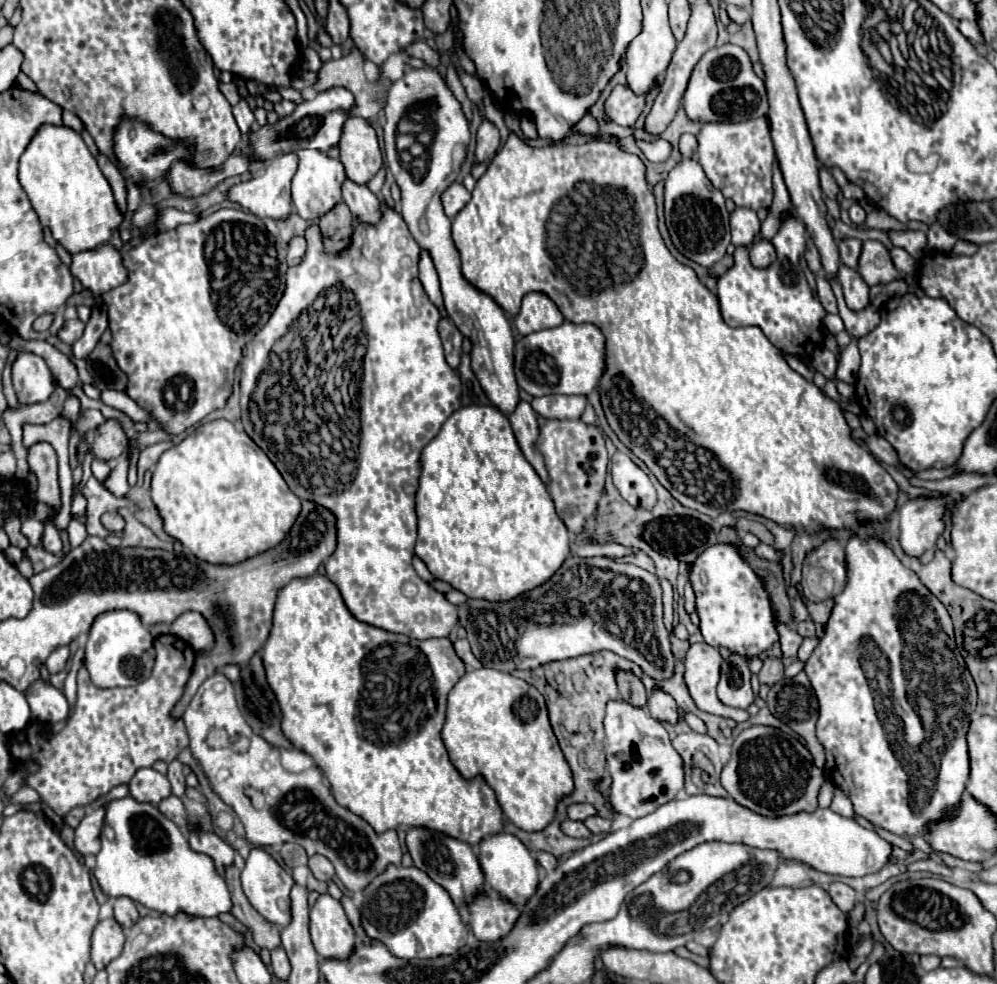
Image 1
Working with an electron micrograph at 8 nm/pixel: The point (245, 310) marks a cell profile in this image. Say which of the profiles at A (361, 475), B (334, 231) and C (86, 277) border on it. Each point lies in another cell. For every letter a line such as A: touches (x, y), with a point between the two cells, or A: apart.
A: touches (269, 318)
B: apart
C: touches (119, 284)

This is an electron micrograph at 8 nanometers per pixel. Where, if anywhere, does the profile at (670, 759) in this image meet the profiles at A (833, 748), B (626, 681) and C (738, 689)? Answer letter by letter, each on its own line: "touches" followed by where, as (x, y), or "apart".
A: apart
B: touches (632, 704)
C: apart

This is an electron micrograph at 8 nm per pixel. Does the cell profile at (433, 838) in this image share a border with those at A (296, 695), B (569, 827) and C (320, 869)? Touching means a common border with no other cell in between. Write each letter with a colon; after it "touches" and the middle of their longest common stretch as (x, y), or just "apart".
A: touches (444, 834)
B: apart
C: apart

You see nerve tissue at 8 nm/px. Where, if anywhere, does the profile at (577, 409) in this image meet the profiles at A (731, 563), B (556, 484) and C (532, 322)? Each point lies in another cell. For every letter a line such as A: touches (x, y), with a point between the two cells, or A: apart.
A: apart
B: touches (565, 418)
C: apart

